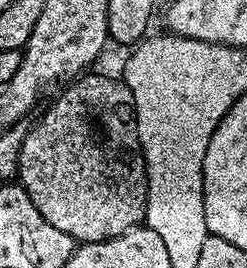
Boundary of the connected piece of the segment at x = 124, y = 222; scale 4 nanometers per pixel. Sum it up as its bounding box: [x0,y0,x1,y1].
[18,73,146,244]

